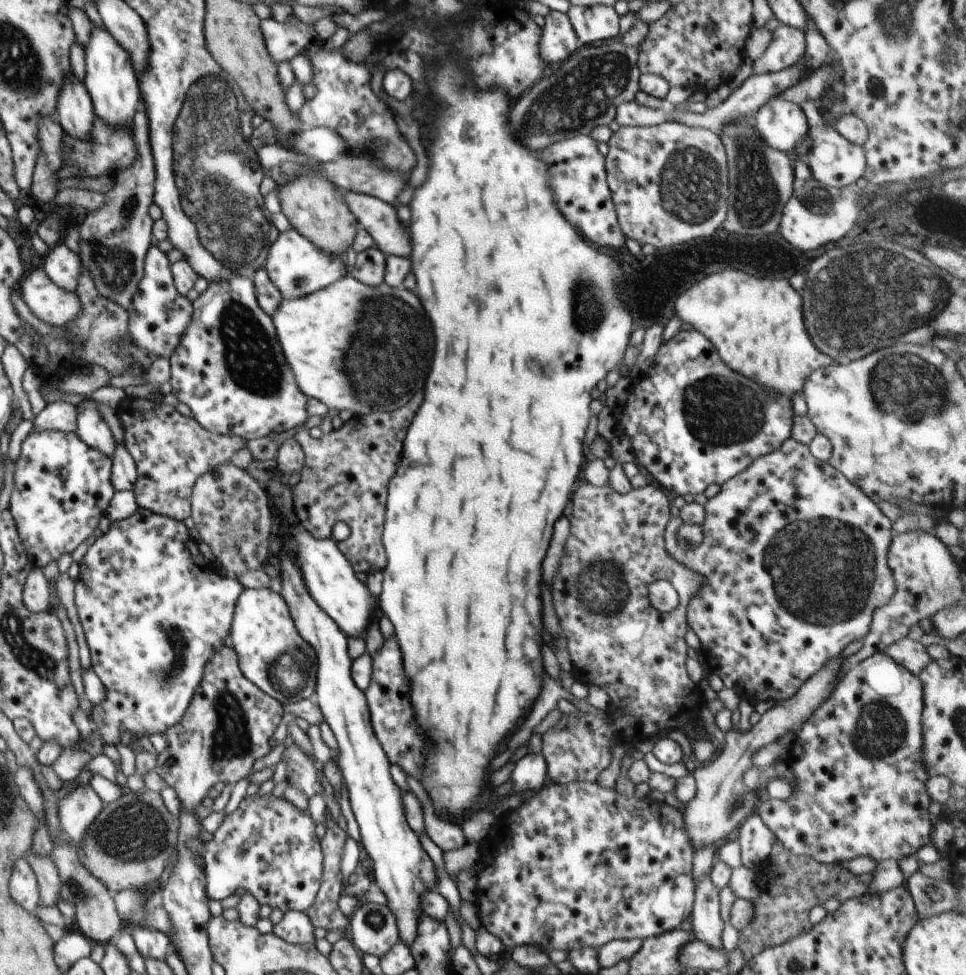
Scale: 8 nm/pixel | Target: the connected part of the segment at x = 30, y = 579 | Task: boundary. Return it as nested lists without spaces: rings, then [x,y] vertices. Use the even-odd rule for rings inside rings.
[[[33,567],[23,586],[24,606],[33,613],[49,611],[54,605],[52,586],[44,577],[43,569]]]

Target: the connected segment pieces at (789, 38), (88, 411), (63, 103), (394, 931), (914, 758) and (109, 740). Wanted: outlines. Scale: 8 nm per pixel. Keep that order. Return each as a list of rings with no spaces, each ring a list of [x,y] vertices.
[[[785,25],[779,26],[772,34],[766,52],[754,61],[753,72],[756,75],[784,70],[805,54],[806,37],[801,30]]]
[[[83,399],[77,407],[77,427],[75,433],[88,445],[96,450],[100,449],[110,458],[115,446],[112,431],[98,413],[97,402],[92,399]]]
[[[72,72],[66,76],[57,100],[56,120],[72,138],[90,143],[96,120],[91,96]]]
[[[358,905],[351,916],[349,936],[360,954],[385,955],[399,941],[396,917],[388,905]]]
[[[876,652],[866,660],[860,661],[854,668],[850,668],[839,680],[833,693],[825,700],[825,703],[812,713],[810,719],[797,732],[795,739],[788,746],[787,764],[793,768],[797,778],[797,788],[793,788],[793,797],[787,801],[765,797],[760,801],[756,811],[764,824],[770,831],[774,832],[780,841],[791,853],[796,856],[809,856],[819,863],[839,863],[855,859],[860,856],[870,856],[878,860],[878,863],[886,859],[899,861],[905,856],[916,855],[922,846],[930,844],[931,830],[933,828],[933,817],[928,812],[931,798],[927,793],[927,780],[930,778],[928,770],[923,766],[920,752],[922,752],[922,734],[920,728],[921,716],[924,710],[923,684],[917,676],[914,676],[908,669],[900,666],[886,652]]]
[[[139,506],[132,516],[118,522],[114,521],[102,536],[92,539],[79,564],[80,571],[75,580],[75,605],[78,620],[83,626],[91,654],[91,669],[98,675],[106,691],[103,702],[92,707],[93,729],[90,736],[87,739],[80,738],[77,744],[80,751],[87,752],[91,757],[102,755],[106,744],[116,746],[122,743],[121,737],[124,733],[130,736],[165,734],[169,728],[177,725],[183,719],[196,687],[200,684],[202,672],[208,660],[222,646],[222,640],[230,632],[236,601],[245,588],[236,576],[222,577],[216,572],[213,562],[206,560],[200,553],[198,544],[190,536],[188,530],[182,521],[156,514]]]

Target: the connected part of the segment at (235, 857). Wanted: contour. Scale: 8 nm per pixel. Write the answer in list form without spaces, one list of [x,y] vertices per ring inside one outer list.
[[[272,793],[246,795],[238,808],[226,815],[218,829],[205,840],[204,856],[206,864],[206,892],[210,899],[224,900],[238,888],[257,898],[260,905],[288,911],[307,911],[316,900],[323,879],[323,855],[320,839],[314,832],[317,824],[306,811],[298,809],[294,803]]]

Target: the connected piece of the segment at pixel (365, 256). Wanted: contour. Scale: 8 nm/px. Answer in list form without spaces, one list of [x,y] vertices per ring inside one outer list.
[[[376,246],[357,254],[351,275],[363,285],[376,287],[385,282],[386,255]]]

